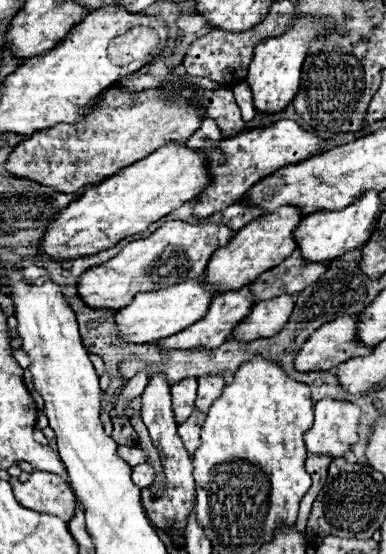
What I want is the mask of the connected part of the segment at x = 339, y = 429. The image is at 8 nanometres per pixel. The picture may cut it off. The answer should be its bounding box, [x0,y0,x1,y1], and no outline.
[304,397,360,457]

